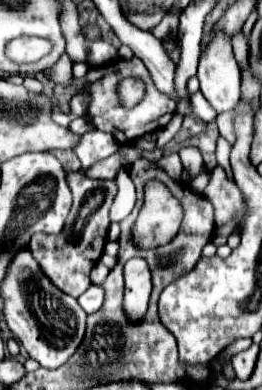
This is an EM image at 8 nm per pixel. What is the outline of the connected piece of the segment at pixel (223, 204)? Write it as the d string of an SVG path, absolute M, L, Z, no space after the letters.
M220 166L212 170L210 184L206 186L204 194L212 200L214 204L214 224L220 228L232 220L238 222L236 232L246 220L246 202L242 192L238 192L238 186L230 182Z

